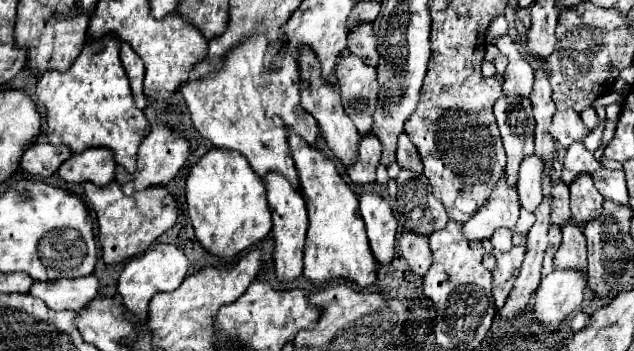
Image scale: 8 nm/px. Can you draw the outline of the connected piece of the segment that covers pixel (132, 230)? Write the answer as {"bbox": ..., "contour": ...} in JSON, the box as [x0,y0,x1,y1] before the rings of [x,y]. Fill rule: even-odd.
{"bbox":[84,182,178,264],"contour":[[[86,182],[84,190],[96,210],[98,228],[100,228],[98,240],[102,244],[102,256],[104,256],[106,264],[124,262],[128,258],[144,254],[158,236],[162,236],[166,230],[170,230],[176,224],[178,206],[166,186],[152,186],[148,190],[140,190],[132,196],[126,196],[122,192],[122,186],[116,182],[108,184],[104,188],[98,188],[98,186]]]}

